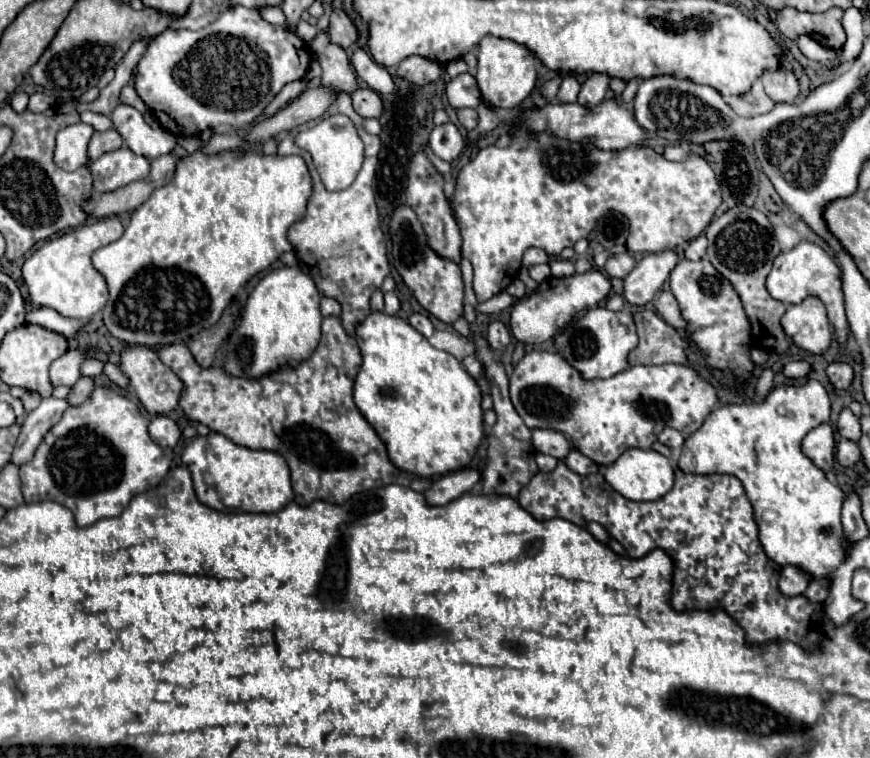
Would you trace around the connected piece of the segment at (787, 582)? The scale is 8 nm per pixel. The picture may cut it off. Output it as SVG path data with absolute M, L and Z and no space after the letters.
M785 566L781 570L781 576L779 576L779 592L787 598L795 598L799 594L803 594L803 590L807 588L809 584L809 576L803 574L799 568L795 566Z

